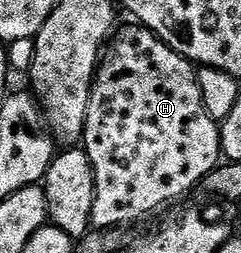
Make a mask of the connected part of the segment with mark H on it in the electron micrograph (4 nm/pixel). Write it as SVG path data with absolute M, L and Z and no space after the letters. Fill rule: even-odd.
M121 26L114 31L97 65L87 102L83 149L93 163L94 206L90 218L97 230L113 230L121 226L117 224L145 220L152 212L183 199L223 160L221 129L218 121L207 114L207 106L203 106L193 61L171 50L156 32L144 26L132 27Z

